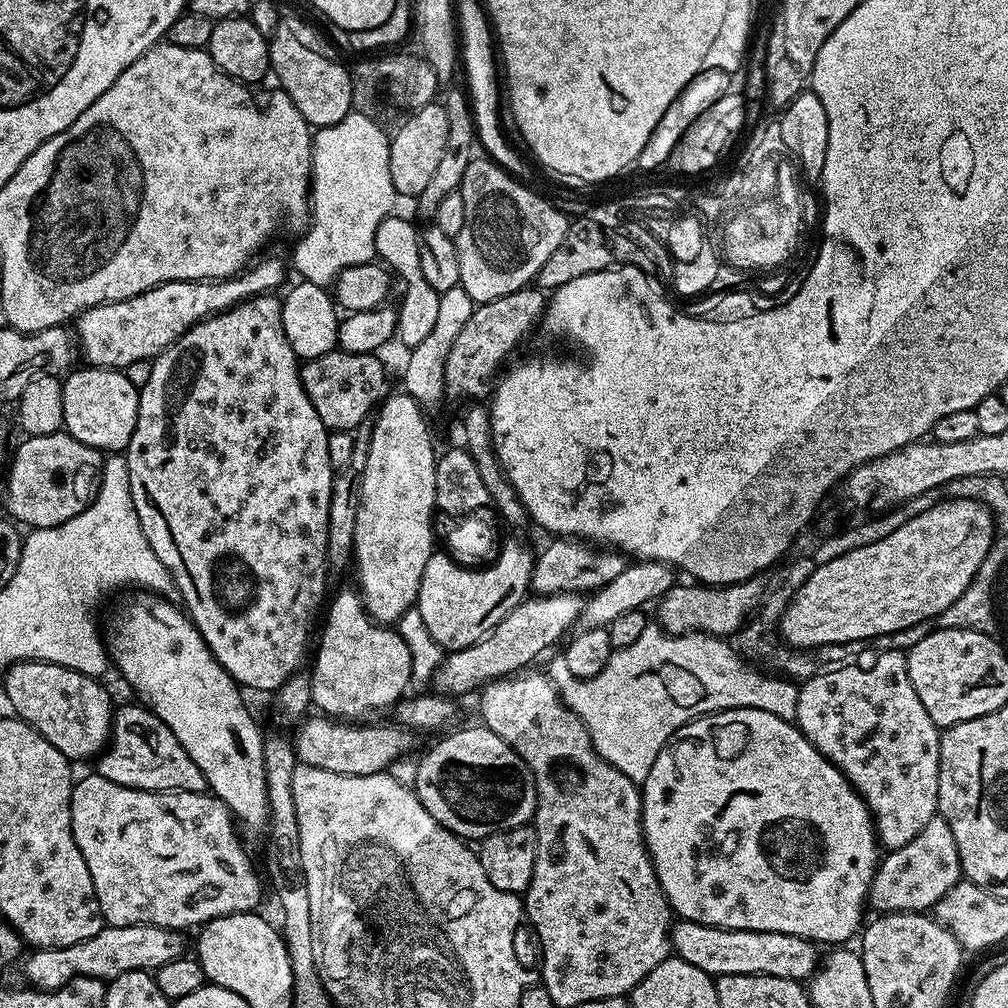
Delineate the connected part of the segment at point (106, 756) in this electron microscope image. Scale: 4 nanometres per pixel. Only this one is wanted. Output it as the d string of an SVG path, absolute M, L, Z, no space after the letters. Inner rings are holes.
M124 704L121 708L119 705L115 709L112 734L95 761L95 775L143 792L207 793L209 786L206 778L202 770L198 770L194 758L182 750L182 742L174 738L171 730L152 713L151 708L136 704Z

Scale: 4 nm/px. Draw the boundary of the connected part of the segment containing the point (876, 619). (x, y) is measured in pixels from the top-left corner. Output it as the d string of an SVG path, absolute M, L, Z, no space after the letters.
M942 499L881 541L851 550L825 565L815 565L785 609L779 622L779 635L793 649L820 650L836 644L855 645L858 640L869 642L878 635L894 634L924 620L935 621L970 586L988 552L994 548L992 535L996 536L997 532L987 505L977 500Z

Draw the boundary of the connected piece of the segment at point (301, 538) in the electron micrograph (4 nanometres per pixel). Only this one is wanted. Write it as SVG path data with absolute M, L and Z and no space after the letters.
M279 295L256 296L252 300L244 300L240 304L235 304L234 307L227 308L226 311L220 312L216 316L208 316L204 320L199 320L193 328L186 330L186 334L179 336L166 351L161 352L159 356L152 360L150 382L146 382L146 386L139 389L138 422L134 426L134 434L130 438L126 449L126 459L130 470L130 494L134 502L134 510L138 514L138 522L142 526L142 534L146 534L146 542L150 546L150 550L154 550L154 554L158 554L158 562L162 562L162 566L166 566L166 570L172 576L175 591L178 596L180 592L181 598L184 599L185 605L183 604L183 607L186 609L187 615L192 623L196 625L196 629L202 634L202 638L208 643L208 649L211 650L213 658L232 675L237 685L243 686L245 689L247 689L246 687L257 688L258 691L268 692L268 694L275 693L276 689L281 688L303 665L300 663L303 662L304 651L308 648L308 635L312 632L312 623L315 622L316 615L319 612L321 615L322 605L325 603L324 584L329 583L326 542L328 541L328 515L330 514L330 494L332 493L332 478L334 475L330 454L328 453L329 429L324 427L322 418L318 418L318 410L314 410L314 402L310 402L310 398L302 386L300 365L301 361L294 354L294 350L290 346L290 338L286 338L286 330L282 326L282 300Z

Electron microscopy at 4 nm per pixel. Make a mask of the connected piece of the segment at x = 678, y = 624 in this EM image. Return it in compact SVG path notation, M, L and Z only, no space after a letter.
M756 578L744 580L741 584L723 586L682 584L673 586L658 601L660 609L657 610L656 616L660 620L657 621L659 627L669 636L683 636L685 632L706 632L710 636L731 637L744 627L745 621L757 611L762 600L762 584Z

